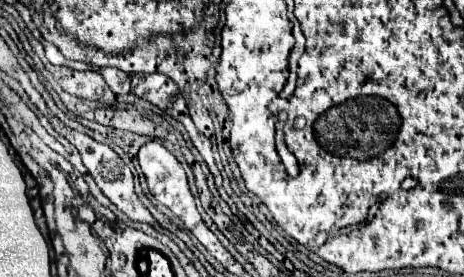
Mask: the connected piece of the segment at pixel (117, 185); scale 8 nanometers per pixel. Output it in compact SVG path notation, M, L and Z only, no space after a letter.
M68 128L68 132L62 134L62 136L64 136L66 140L70 140L70 142L78 148L84 166L88 168L88 172L92 174L92 178L96 180L96 184L100 186L100 190L104 192L104 196L108 196L110 202L112 202L116 208L120 208L120 210L122 210L128 218L132 218L132 220L148 222L148 224L154 224L156 230L162 230L162 228L156 224L156 220L152 218L152 214L148 212L148 208L144 208L144 204L142 204L140 198L136 196L136 192L134 192L134 178L132 178L130 168L122 162L122 158L120 158L108 144L100 144L100 142L96 142L94 138L90 138L88 134L76 132L76 130L70 130L70 128Z

